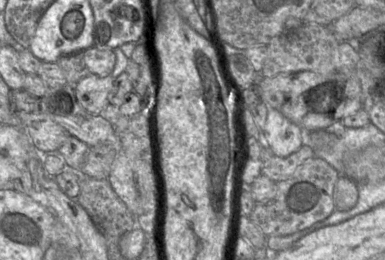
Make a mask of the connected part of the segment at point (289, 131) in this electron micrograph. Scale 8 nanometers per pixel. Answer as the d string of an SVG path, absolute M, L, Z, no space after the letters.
M269 109L261 138L275 155L287 157L303 146L303 131L279 111Z

